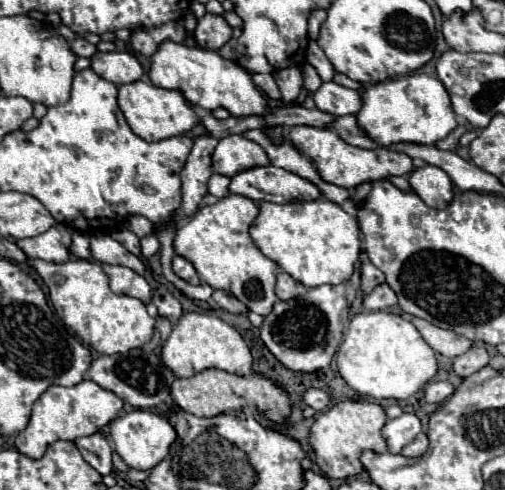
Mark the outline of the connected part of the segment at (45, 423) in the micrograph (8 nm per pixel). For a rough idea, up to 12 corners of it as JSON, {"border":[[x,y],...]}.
{"border":[[88,378],[50,386],[16,448],[42,458],[54,440],[98,432],[122,412]]}

